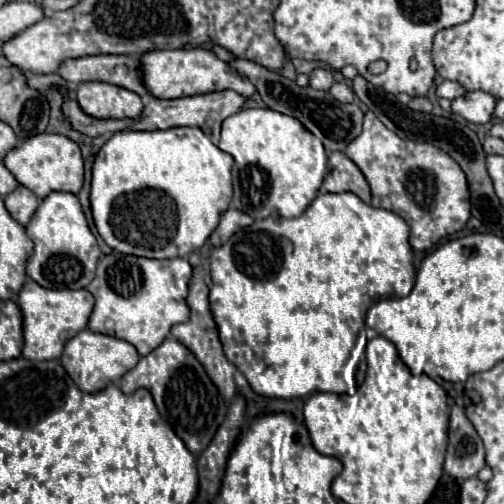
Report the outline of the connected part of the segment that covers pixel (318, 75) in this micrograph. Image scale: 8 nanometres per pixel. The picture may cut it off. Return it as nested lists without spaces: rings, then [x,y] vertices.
[[[318,68],[310,74],[310,86],[316,88],[316,90],[330,90],[330,86],[334,84],[334,78],[332,78],[332,72],[330,70],[324,70],[324,68]]]

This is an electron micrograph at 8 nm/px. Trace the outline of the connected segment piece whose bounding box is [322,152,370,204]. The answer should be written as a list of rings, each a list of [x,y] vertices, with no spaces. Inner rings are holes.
[[[344,152],[330,154],[322,192],[354,192],[362,202],[370,202],[370,188],[364,174]]]

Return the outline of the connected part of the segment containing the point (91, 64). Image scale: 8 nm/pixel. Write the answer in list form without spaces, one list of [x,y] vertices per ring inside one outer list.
[[[82,56],[68,58],[60,64],[58,76],[66,82],[82,84],[90,80],[100,80],[108,84],[122,86],[140,96],[146,94],[140,82],[140,60],[138,56]]]

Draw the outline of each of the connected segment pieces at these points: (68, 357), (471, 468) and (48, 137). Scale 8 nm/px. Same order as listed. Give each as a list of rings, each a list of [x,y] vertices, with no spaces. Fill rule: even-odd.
[[[84,328],[82,332],[78,332],[74,338],[70,338],[64,346],[64,352],[60,356],[60,362],[64,366],[64,370],[68,372],[68,376],[74,380],[74,384],[82,390],[82,392],[98,392],[102,390],[106,384],[118,384],[118,380],[130,370],[134,368],[134,364],[138,362],[138,352],[132,344],[114,338],[114,336],[106,336],[106,334],[98,334],[92,332],[88,328]]]
[[[452,406],[450,442],[448,442],[444,470],[452,478],[466,480],[476,476],[484,466],[486,466],[484,444],[476,428],[466,418],[466,412],[462,406]]]
[[[36,134],[12,148],[2,162],[14,174],[14,178],[22,186],[30,188],[38,198],[46,198],[54,190],[78,194],[84,182],[84,162],[80,156],[80,148],[76,142],[62,134]]]

